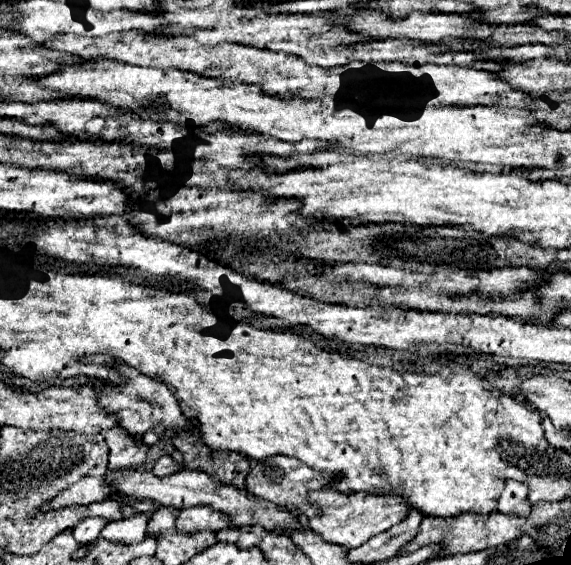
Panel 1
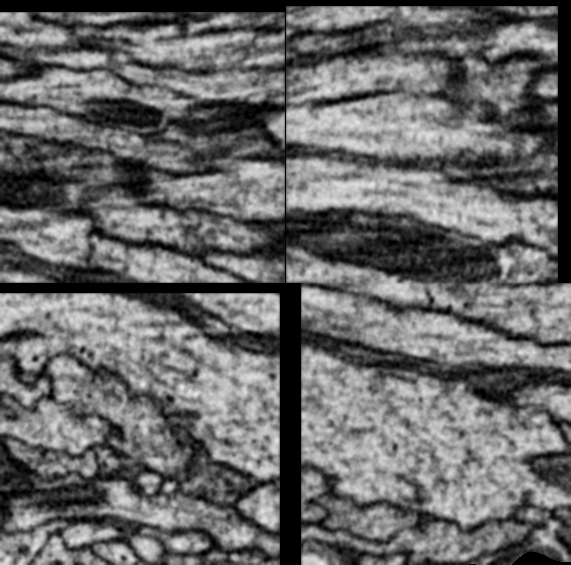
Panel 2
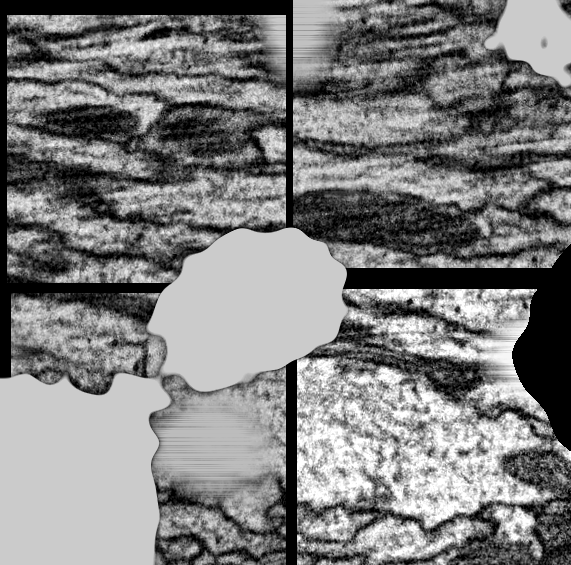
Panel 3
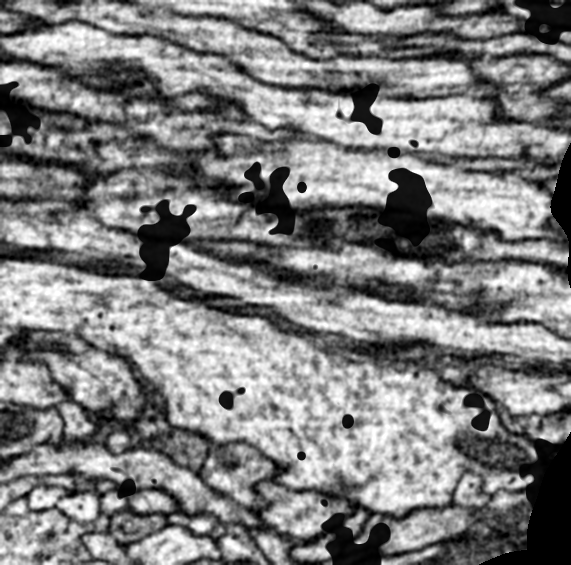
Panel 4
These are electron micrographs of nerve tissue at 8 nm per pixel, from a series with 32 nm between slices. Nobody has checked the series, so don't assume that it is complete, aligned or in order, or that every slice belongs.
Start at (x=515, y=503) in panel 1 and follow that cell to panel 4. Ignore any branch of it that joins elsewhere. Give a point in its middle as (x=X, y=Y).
(x=469, y=495)

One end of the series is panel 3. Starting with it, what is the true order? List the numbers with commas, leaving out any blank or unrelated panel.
3, 2, 4, 1

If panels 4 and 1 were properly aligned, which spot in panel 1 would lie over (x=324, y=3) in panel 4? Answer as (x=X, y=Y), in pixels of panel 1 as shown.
(x=333, y=13)

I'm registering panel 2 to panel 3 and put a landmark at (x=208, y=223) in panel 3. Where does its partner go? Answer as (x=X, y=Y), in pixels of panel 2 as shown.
(x=222, y=212)

